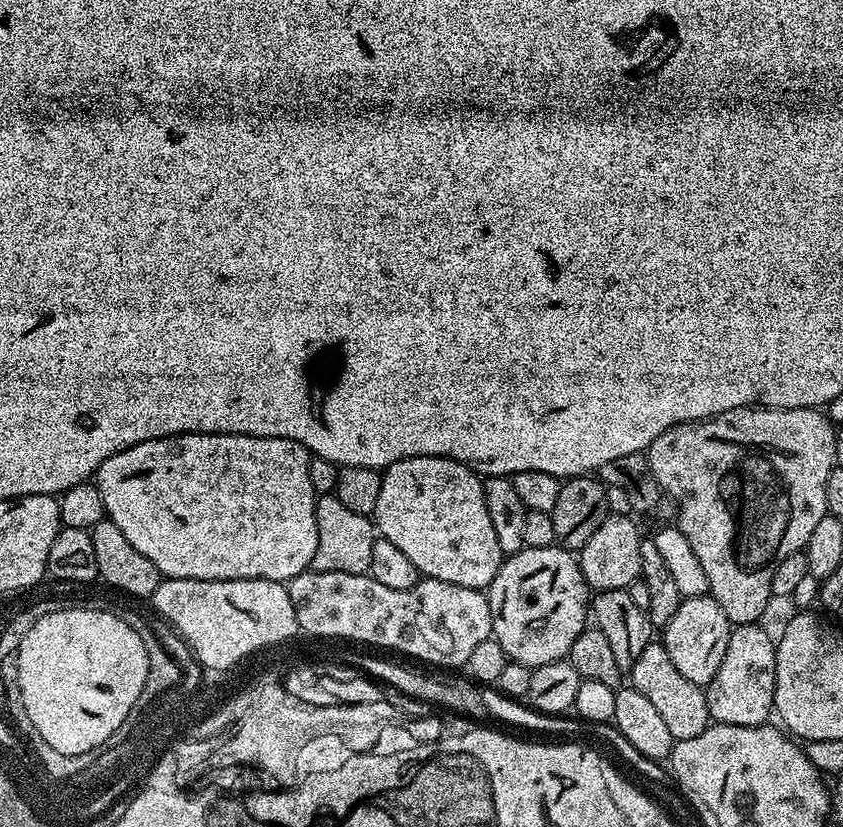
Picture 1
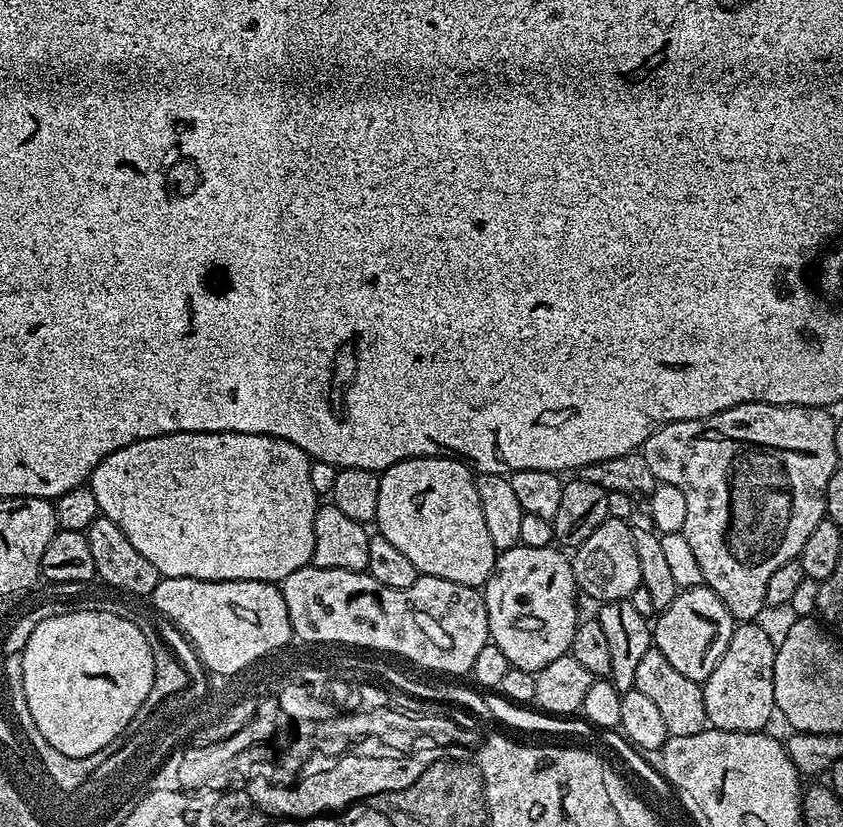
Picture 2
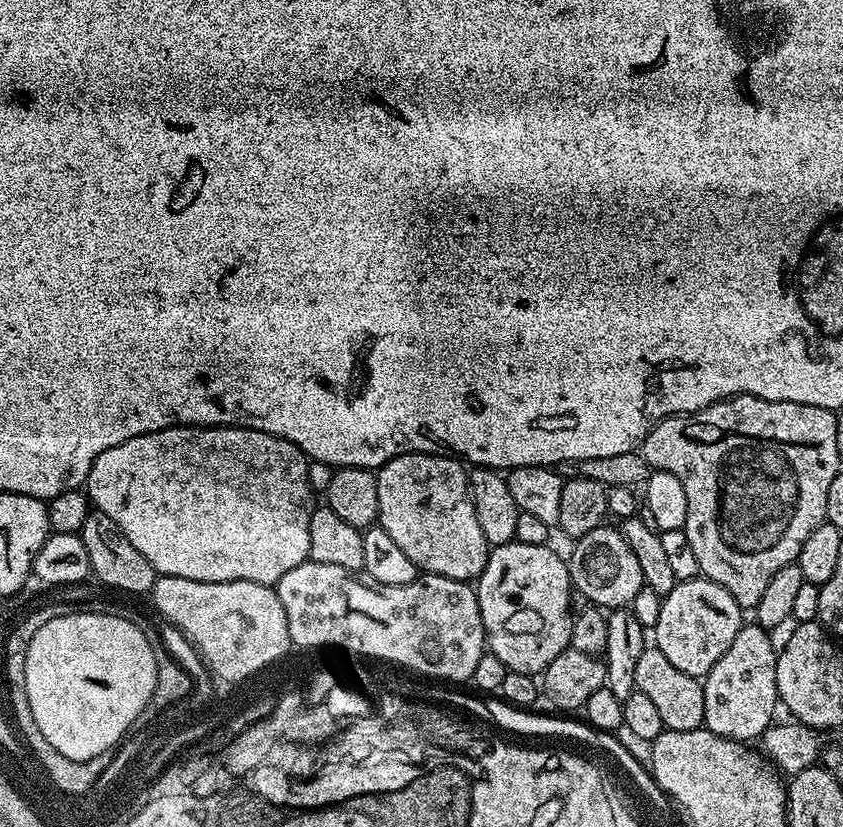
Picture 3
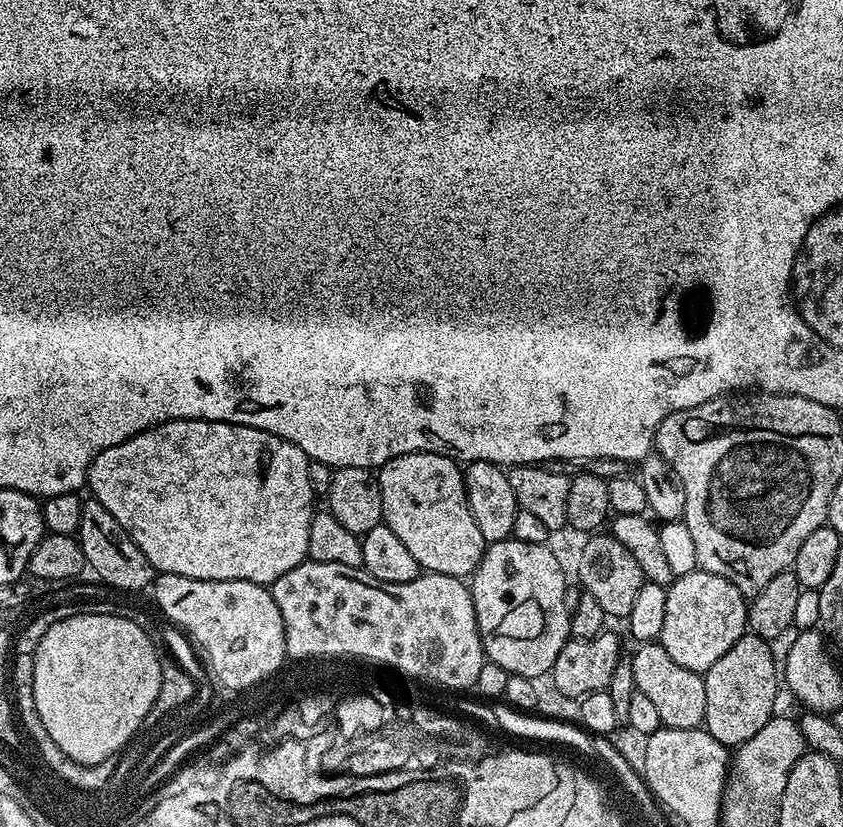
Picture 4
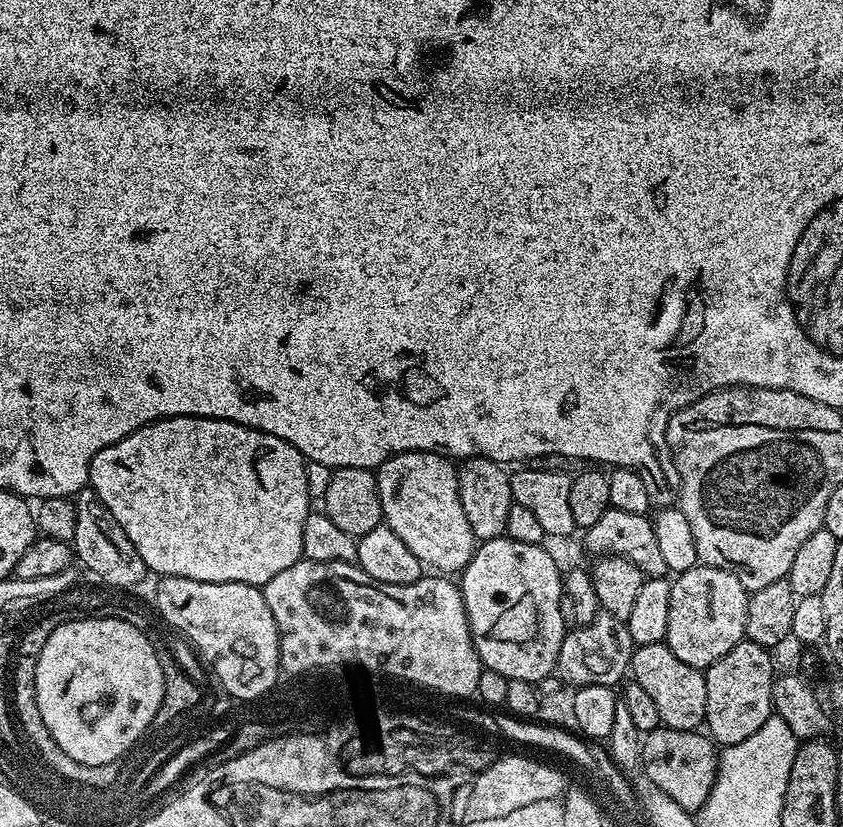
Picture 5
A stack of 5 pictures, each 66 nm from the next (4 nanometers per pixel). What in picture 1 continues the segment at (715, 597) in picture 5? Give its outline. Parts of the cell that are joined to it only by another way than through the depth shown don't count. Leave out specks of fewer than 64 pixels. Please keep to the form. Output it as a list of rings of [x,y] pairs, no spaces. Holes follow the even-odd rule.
[[[711,594],[681,599],[678,610],[674,610],[674,618],[667,620],[664,627],[662,643],[674,666],[696,685],[707,687],[722,664],[732,629],[726,614],[722,614],[722,606],[718,606]]]

